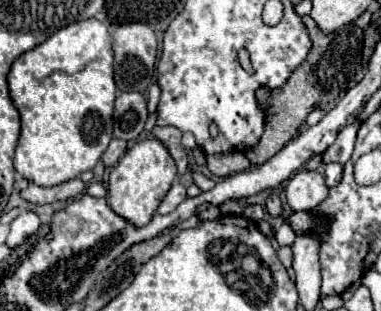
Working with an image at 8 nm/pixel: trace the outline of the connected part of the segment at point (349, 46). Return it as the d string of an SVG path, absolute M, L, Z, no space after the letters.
M303 16L303 22L311 34L311 54L307 56L307 60L303 62L303 66L299 66L287 86L283 86L283 90L267 90L267 88L259 88L257 90L257 98L261 104L269 104L269 116L267 116L267 130L263 132L263 138L259 142L259 146L255 146L255 150L245 152L247 158L251 162L267 162L271 156L275 156L297 132L297 128L301 124L305 124L307 114L319 106L319 108L331 108L335 106L337 98L341 94L345 94L349 82L353 80L355 72L361 68L361 50L363 50L363 30L357 24L347 24L331 34L325 34L319 30L319 26L315 24L315 20L311 16Z

